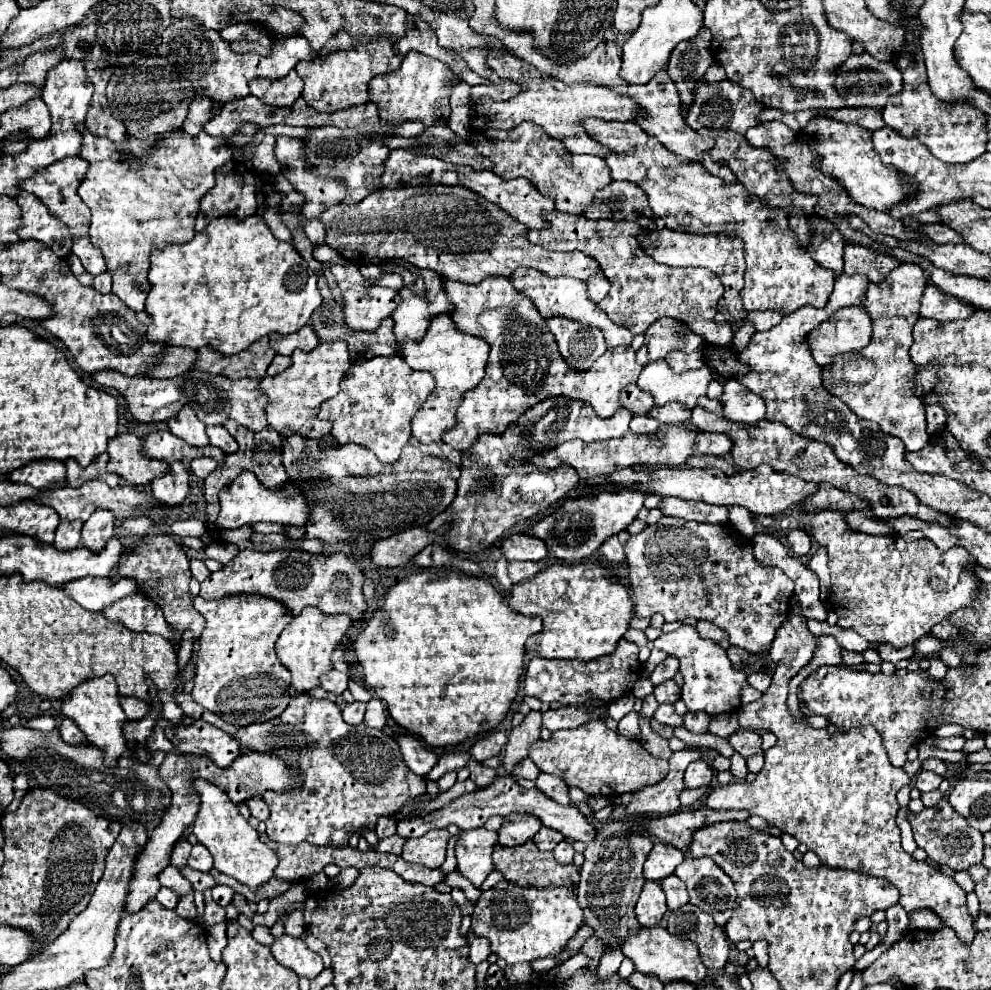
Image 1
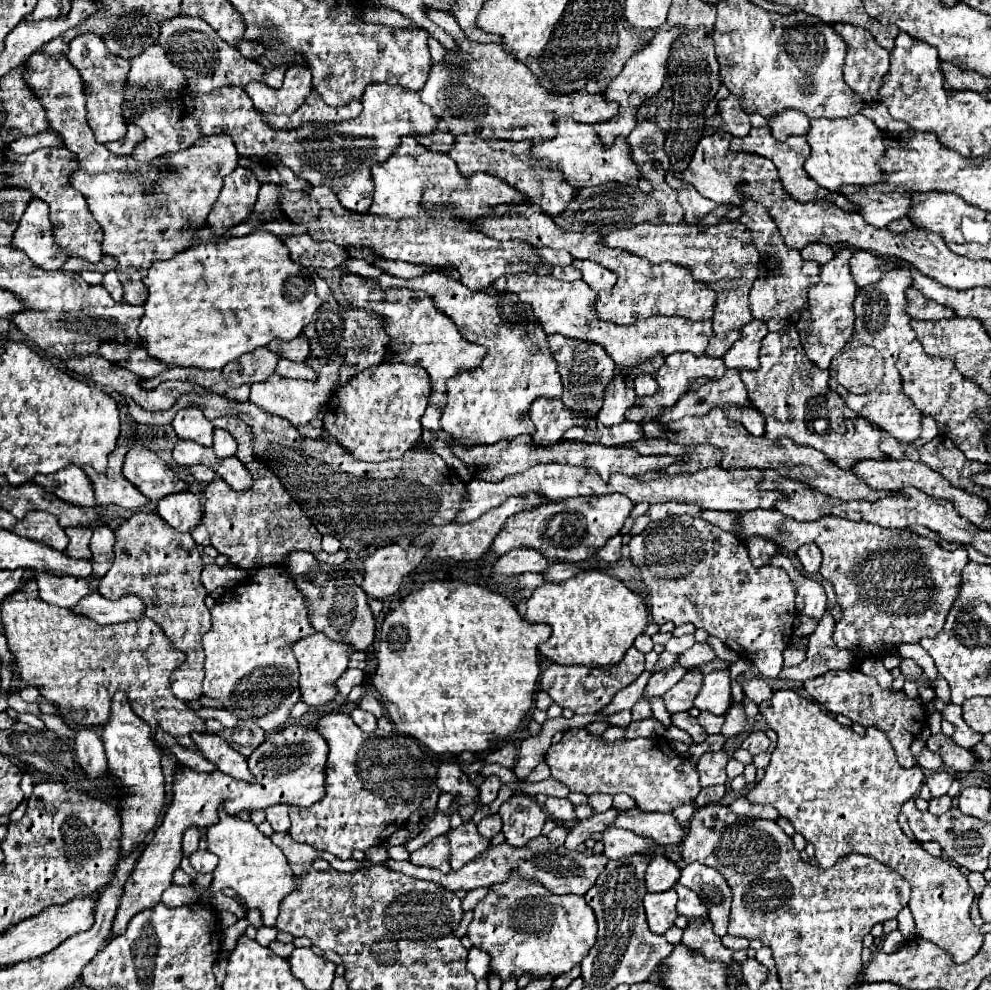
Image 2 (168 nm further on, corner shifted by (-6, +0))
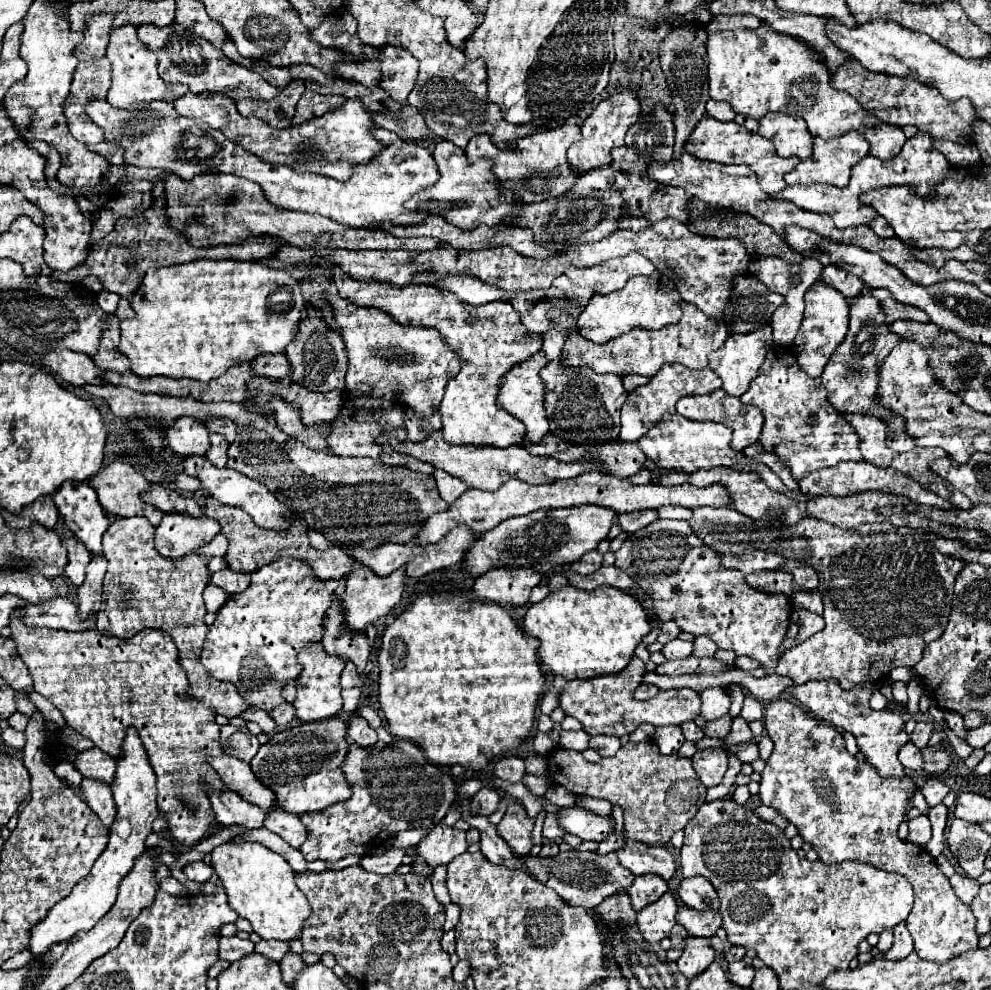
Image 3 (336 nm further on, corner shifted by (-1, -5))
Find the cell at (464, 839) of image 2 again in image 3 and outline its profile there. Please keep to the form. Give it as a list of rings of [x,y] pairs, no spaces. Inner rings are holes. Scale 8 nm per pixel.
[[[436,826],[430,830],[420,844],[416,844],[416,856],[426,860],[430,866],[446,866],[458,854],[466,852],[466,832],[450,826]]]

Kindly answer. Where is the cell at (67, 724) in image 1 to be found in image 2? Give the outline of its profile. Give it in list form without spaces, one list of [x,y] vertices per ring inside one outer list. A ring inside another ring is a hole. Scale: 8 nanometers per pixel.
[[[79,727],[75,731],[75,757],[79,759],[81,767],[89,775],[101,775],[107,771],[107,759],[103,751],[103,743],[99,735],[89,727]]]

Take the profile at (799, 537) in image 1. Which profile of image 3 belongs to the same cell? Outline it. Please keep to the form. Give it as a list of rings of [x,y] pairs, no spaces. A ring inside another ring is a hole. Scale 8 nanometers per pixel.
[[[806,566],[806,568],[794,568],[794,582],[802,588],[802,590],[816,590],[818,586],[818,574],[814,568]]]

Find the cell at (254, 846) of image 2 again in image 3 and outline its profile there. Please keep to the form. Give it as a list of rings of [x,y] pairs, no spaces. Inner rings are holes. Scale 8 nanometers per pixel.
[[[226,842],[214,848],[212,864],[214,872],[220,876],[220,884],[226,888],[230,908],[240,918],[246,918],[260,938],[282,942],[300,938],[304,920],[312,910],[306,896],[294,884],[296,872],[280,854],[258,842]]]

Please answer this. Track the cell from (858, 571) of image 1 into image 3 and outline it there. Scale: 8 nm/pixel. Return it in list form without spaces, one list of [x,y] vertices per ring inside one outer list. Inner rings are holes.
[[[702,506],[698,510],[692,510],[688,524],[702,538],[704,546],[714,548],[722,556],[722,566],[740,570],[742,574],[760,570],[790,572],[798,566],[812,566],[814,570],[818,570],[818,594],[824,602],[826,628],[800,646],[786,650],[776,666],[776,674],[788,676],[794,686],[806,684],[810,680],[834,678],[838,680],[842,690],[852,690],[854,686],[862,686],[866,682],[884,680],[896,666],[916,666],[922,660],[922,648],[938,640],[946,630],[954,580],[964,566],[962,560],[940,554],[930,544],[926,534],[906,526],[892,526],[888,522],[842,530],[818,518],[802,518],[802,522],[794,526],[782,526],[746,518],[732,508],[718,510]]]

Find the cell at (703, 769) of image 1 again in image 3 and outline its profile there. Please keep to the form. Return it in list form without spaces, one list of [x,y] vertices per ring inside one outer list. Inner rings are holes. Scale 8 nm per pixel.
[[[708,748],[708,750],[698,750],[694,756],[694,770],[700,776],[702,784],[712,788],[718,786],[724,778],[724,772],[728,768],[728,756],[722,748]]]

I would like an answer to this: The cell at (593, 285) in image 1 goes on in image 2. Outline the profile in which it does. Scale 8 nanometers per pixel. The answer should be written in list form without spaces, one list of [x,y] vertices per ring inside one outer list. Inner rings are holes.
[[[573,261],[573,265],[575,265],[577,269],[581,269],[583,281],[585,281],[595,293],[611,289],[611,287],[615,285],[615,281],[617,281],[615,273],[611,273],[609,269],[601,267],[599,263],[591,263],[591,261]]]

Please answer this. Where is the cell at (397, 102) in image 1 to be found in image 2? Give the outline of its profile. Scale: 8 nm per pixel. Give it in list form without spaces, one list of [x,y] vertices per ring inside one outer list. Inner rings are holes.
[[[375,83],[365,89],[363,111],[357,119],[343,123],[305,123],[297,129],[271,129],[255,111],[251,99],[241,87],[221,87],[211,93],[195,93],[187,89],[183,93],[183,105],[191,117],[195,117],[203,137],[227,133],[237,147],[239,155],[271,157],[293,169],[299,177],[311,185],[327,185],[335,189],[341,205],[349,211],[365,213],[371,207],[371,165],[385,161],[407,135],[419,139],[429,137],[437,129],[439,117],[423,105],[419,91],[403,87],[391,87],[387,83]],[[329,135],[367,137],[371,143],[329,143]]]

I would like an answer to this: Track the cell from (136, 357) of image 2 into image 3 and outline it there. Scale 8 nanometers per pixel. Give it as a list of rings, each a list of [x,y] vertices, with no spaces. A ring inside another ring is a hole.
[[[110,316],[106,322],[106,328],[102,332],[102,342],[98,348],[98,354],[94,354],[94,364],[100,366],[100,370],[114,370],[114,372],[128,372],[130,370],[130,362],[116,352],[116,326],[120,324],[120,320],[116,316]]]

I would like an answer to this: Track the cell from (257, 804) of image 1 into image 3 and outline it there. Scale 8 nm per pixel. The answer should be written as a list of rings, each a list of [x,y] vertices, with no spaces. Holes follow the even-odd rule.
[[[272,812],[266,816],[264,826],[270,832],[276,832],[280,838],[284,838],[292,848],[300,850],[302,842],[306,840],[306,826],[302,826],[298,814],[290,814],[290,812]]]

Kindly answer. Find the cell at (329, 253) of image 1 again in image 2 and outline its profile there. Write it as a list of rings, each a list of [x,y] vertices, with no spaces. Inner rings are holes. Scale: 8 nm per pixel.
[[[307,233],[305,235],[291,235],[285,239],[285,245],[289,247],[291,259],[301,263],[303,267],[325,267],[333,269],[343,265],[343,261],[349,261],[351,255],[345,247],[333,245],[331,241],[315,243]]]

